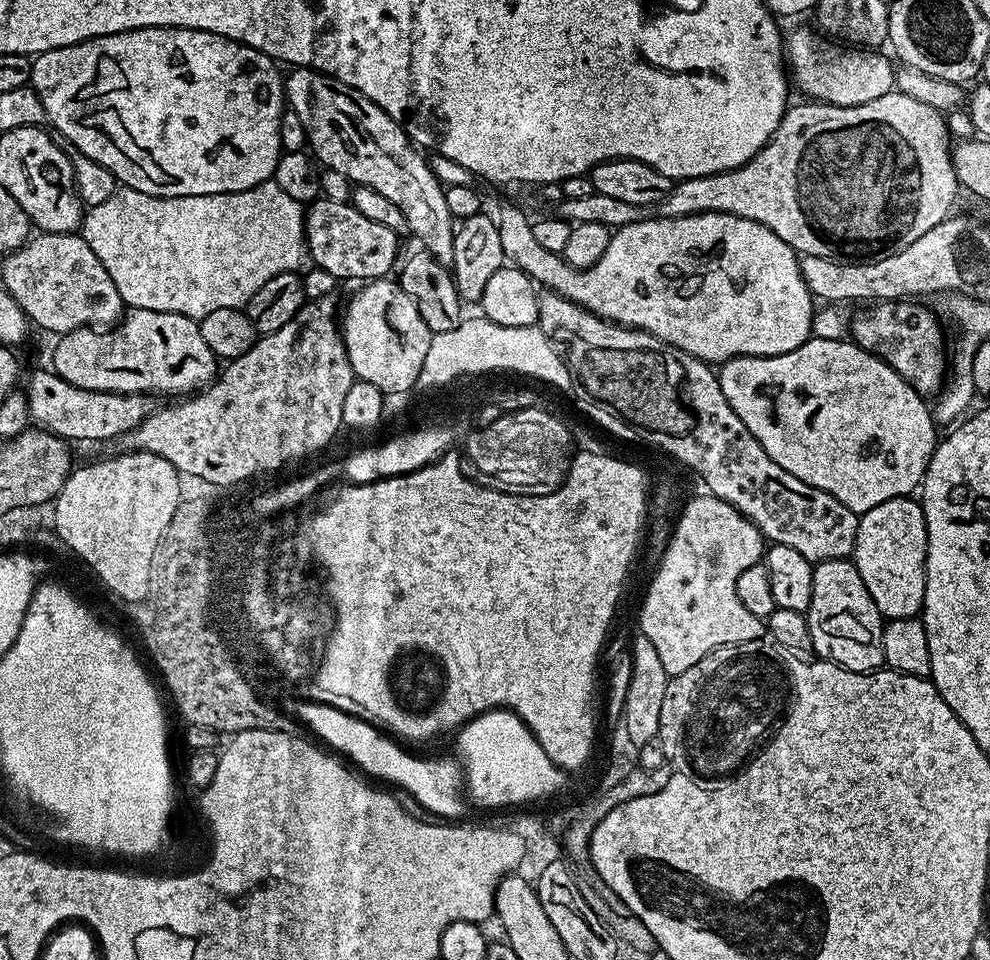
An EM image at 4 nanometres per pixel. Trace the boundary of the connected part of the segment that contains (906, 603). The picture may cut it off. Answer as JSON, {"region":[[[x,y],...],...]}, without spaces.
{"region":[[[899,496],[890,502],[882,502],[882,506],[874,506],[874,510],[860,516],[854,563],[858,574],[862,574],[862,582],[866,582],[866,590],[870,590],[870,598],[874,598],[874,606],[878,606],[881,616],[888,620],[919,617],[924,607],[924,563],[928,557],[928,531],[924,509],[914,501],[907,496]]]}

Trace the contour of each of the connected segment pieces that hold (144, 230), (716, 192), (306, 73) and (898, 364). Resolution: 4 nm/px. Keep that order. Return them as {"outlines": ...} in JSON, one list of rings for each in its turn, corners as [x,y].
{"outlines":[[[[275,182],[260,184],[250,190],[241,192],[223,192],[222,194],[206,194],[205,196],[151,196],[142,194],[133,188],[121,187],[102,206],[94,206],[87,209],[82,221],[82,235],[89,246],[94,250],[100,262],[110,274],[114,285],[118,288],[123,303],[129,309],[141,308],[142,310],[158,310],[159,312],[173,312],[189,316],[197,322],[203,320],[206,314],[214,314],[214,310],[226,310],[227,308],[243,309],[274,278],[283,272],[300,272],[306,264],[306,241],[304,238],[304,218],[306,215],[305,205],[300,204],[286,190],[282,190]]],[[[898,91],[882,94],[882,98],[874,98],[874,102],[862,102],[858,106],[838,106],[837,104],[822,104],[819,102],[793,103],[785,111],[782,122],[778,122],[778,130],[774,130],[766,146],[750,162],[738,166],[732,172],[719,172],[709,176],[699,176],[689,180],[681,180],[670,190],[670,194],[658,206],[662,216],[693,216],[703,212],[721,212],[734,214],[738,218],[750,218],[754,222],[762,222],[782,242],[786,242],[798,254],[805,256],[821,256],[827,260],[857,260],[862,262],[878,262],[882,258],[890,258],[890,254],[898,254],[898,250],[906,250],[910,242],[922,238],[926,230],[934,230],[942,221],[948,219],[953,211],[952,203],[958,193],[956,170],[952,165],[953,145],[948,144],[948,124],[945,113],[934,110],[934,106],[926,106],[926,102],[918,102]]],[[[293,67],[289,72],[292,73],[287,73],[284,81],[286,104],[291,112],[302,118],[302,126],[306,126],[307,147],[311,155],[325,169],[346,174],[353,185],[378,190],[378,194],[390,198],[390,202],[394,202],[394,206],[398,206],[398,210],[402,210],[402,215],[406,217],[409,233],[424,243],[421,244],[423,251],[429,252],[442,265],[452,266],[457,225],[446,206],[445,187],[438,182],[429,157],[413,144],[398,122],[391,120],[378,105],[370,102],[370,98],[346,86],[346,82],[338,82],[338,78],[328,76],[325,72],[316,72],[313,68]]],[[[911,299],[873,303],[869,307],[872,309],[865,316],[858,317],[853,324],[851,321],[850,336],[858,347],[865,348],[889,364],[910,386],[914,386],[914,390],[918,390],[921,396],[932,398],[946,383],[946,377],[950,372],[950,352],[948,356],[947,350],[944,349],[944,328],[940,325],[939,318],[922,303],[924,302],[913,302]]]]}

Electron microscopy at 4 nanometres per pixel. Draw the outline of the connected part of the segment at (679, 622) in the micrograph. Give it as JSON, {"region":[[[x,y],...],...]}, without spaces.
{"region":[[[703,494],[696,496],[674,520],[668,542],[659,557],[660,565],[648,584],[644,605],[640,608],[639,631],[653,644],[666,674],[671,678],[690,670],[694,662],[702,662],[706,654],[727,644],[741,644],[751,640],[759,641],[766,632],[765,621],[760,620],[738,599],[738,574],[749,566],[761,563],[766,552],[766,541],[760,531],[749,522],[734,506],[717,496]]]}

